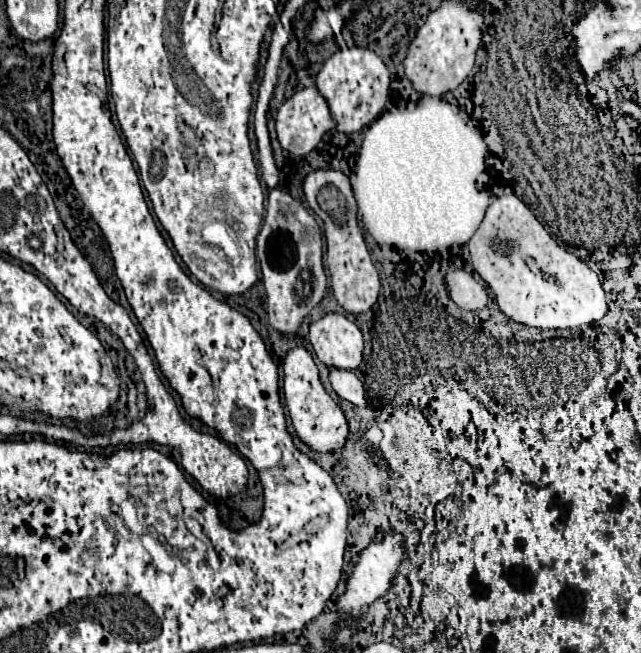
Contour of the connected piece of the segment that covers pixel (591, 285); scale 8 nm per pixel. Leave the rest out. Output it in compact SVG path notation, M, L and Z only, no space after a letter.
M516 195L498 197L470 239L474 269L490 285L500 311L524 325L542 329L572 329L606 315L602 279L582 259L560 245Z

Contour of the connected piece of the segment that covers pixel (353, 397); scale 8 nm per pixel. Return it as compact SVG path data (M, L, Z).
M332 369L330 371L330 385L338 393L340 399L350 401L352 405L366 405L368 397L364 393L362 381L354 375L354 371L342 371L342 369Z

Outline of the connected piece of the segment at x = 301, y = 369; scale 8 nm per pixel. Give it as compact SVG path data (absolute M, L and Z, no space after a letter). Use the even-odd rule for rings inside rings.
M292 347L284 357L284 397L298 437L314 451L328 453L330 449L340 449L346 443L346 417L342 409L334 405L334 399L326 393L318 375L318 367L306 347Z

